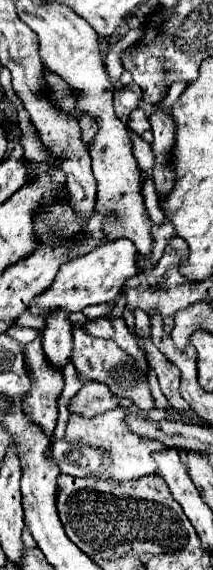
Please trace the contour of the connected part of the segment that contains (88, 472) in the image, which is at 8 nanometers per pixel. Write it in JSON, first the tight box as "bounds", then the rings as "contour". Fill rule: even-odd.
{"bounds":[51,408,167,482],"contour":[[[115,408],[95,418],[71,416],[63,442],[55,442],[51,454],[63,474],[77,478],[99,478],[99,480],[107,478],[107,480],[123,482],[123,480],[157,474],[157,466],[151,454],[163,452],[165,448],[167,446],[163,446],[157,440],[147,440],[131,432],[125,424],[125,412],[121,408]],[[73,432],[77,432],[77,438],[73,438]]]}

